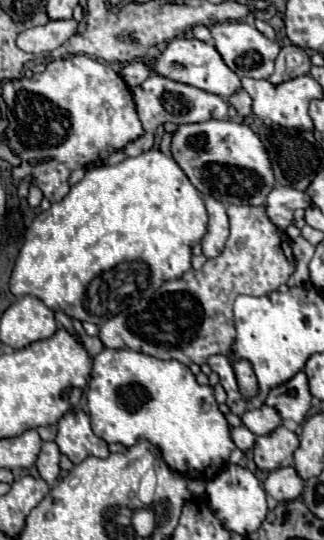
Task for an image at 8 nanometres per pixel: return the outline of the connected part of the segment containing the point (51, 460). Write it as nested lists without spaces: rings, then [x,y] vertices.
[[[44,443],[42,445],[42,451],[40,451],[38,461],[36,461],[36,469],[48,485],[54,485],[58,481],[58,475],[60,475],[60,449],[58,449],[56,443]]]

